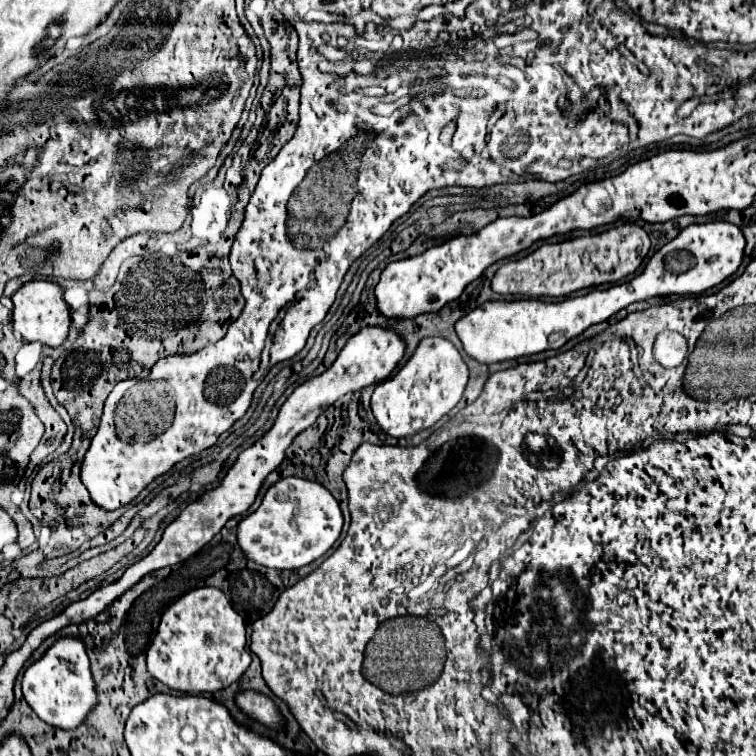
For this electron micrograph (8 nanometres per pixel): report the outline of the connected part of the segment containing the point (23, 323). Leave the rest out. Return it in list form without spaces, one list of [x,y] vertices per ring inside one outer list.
[[[30,281],[24,283],[14,295],[14,311],[12,311],[12,327],[22,335],[24,341],[38,341],[42,345],[58,347],[68,337],[70,327],[70,307],[62,297],[64,289],[52,281]]]

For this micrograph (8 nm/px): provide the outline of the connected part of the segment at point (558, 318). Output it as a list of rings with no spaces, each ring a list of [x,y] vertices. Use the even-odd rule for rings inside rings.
[[[702,223],[688,225],[676,239],[660,247],[644,271],[634,279],[612,285],[608,289],[596,289],[588,295],[568,297],[560,303],[546,303],[538,299],[522,301],[488,301],[462,319],[456,321],[456,335],[462,341],[464,351],[478,363],[500,363],[526,355],[536,355],[548,349],[560,349],[570,339],[578,337],[588,327],[606,321],[616,311],[636,301],[646,301],[656,295],[696,295],[728,279],[742,263],[744,235],[732,223]]]

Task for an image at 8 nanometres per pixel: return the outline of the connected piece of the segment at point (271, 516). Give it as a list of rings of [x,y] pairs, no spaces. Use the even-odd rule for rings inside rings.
[[[288,477],[288,479],[280,479],[276,481],[264,495],[262,505],[254,511],[254,515],[248,515],[244,519],[244,527],[238,531],[238,541],[242,541],[240,547],[244,557],[252,563],[264,565],[264,567],[272,567],[272,569],[300,569],[312,561],[316,561],[318,557],[322,557],[340,537],[342,531],[342,513],[340,513],[340,505],[338,501],[332,497],[332,493],[328,493],[326,487],[322,487],[320,483],[312,483],[300,477]]]

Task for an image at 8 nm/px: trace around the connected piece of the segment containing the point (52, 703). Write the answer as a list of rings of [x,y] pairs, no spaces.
[[[70,635],[54,641],[52,647],[42,655],[42,659],[38,659],[26,669],[22,679],[22,693],[26,703],[44,723],[60,729],[78,727],[96,703],[94,681],[90,675],[90,659],[86,653],[84,637]]]

